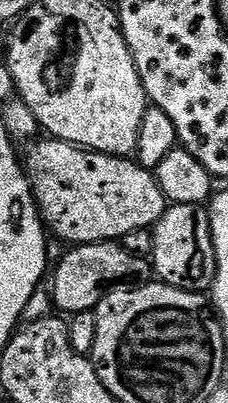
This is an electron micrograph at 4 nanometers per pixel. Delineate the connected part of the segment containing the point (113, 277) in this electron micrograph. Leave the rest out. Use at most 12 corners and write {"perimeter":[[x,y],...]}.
{"perimeter":[[123,244],[69,248],[50,273],[61,314],[93,312],[108,293],[149,284],[149,258]]}

